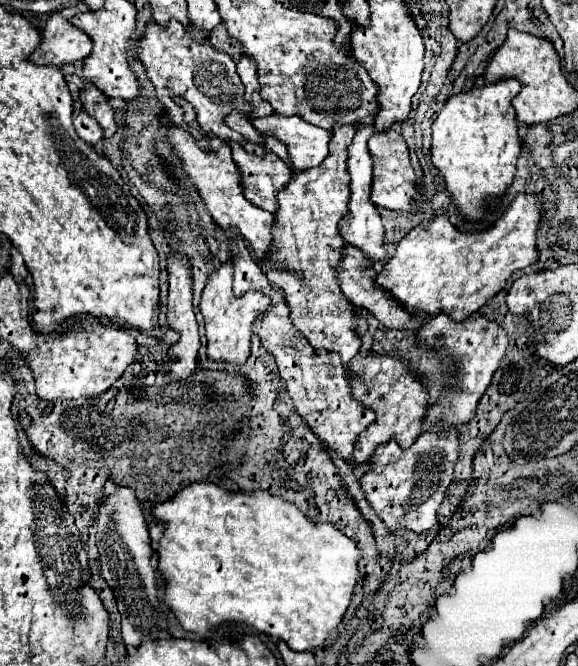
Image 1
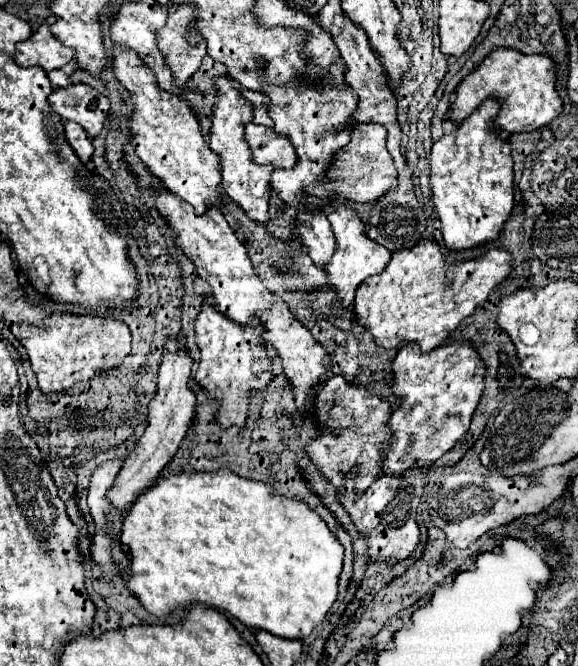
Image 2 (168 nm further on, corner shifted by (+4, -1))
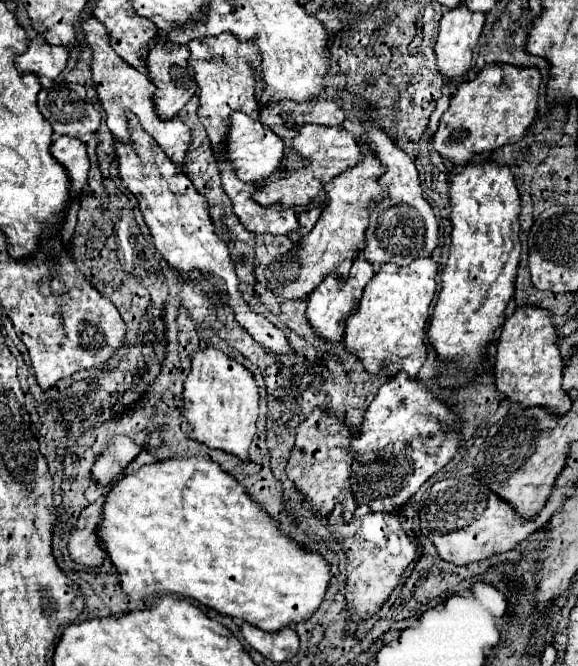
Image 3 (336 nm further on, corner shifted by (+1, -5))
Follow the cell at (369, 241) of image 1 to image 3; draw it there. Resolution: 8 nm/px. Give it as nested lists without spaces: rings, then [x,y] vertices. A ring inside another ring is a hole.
[[[356,258],[356,260],[352,260],[352,270],[348,274],[348,280],[340,280],[340,276],[328,276],[328,280],[324,280],[324,284],[320,284],[320,288],[316,288],[316,292],[312,292],[312,296],[308,300],[306,316],[318,336],[322,336],[330,342],[342,340],[344,324],[346,324],[348,316],[358,308],[362,290],[372,280],[372,276],[374,276],[374,266],[368,264],[368,260],[364,260],[364,258]]]

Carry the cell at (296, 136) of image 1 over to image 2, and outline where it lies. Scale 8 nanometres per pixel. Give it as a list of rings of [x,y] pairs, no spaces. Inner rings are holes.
[[[245,124],[245,140],[251,148],[253,162],[269,164],[273,168],[293,168],[297,154],[285,136],[277,136],[271,128],[259,124]]]

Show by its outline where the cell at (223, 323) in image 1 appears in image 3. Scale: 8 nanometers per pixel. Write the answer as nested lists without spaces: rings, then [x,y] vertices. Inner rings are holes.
[[[206,346],[204,350],[198,348],[194,352],[192,372],[184,382],[184,408],[194,440],[246,460],[250,442],[256,436],[258,404],[260,392],[252,370],[214,346]]]

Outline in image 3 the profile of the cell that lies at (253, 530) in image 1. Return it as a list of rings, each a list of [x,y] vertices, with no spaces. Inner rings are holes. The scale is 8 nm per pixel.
[[[172,458],[172,460],[162,460],[156,464],[146,464],[142,468],[138,468],[132,474],[126,474],[124,478],[120,478],[110,492],[106,494],[106,504],[104,504],[104,520],[100,524],[100,532],[98,532],[104,548],[110,554],[112,564],[118,568],[120,572],[120,584],[124,594],[128,596],[128,600],[136,602],[136,600],[144,600],[148,596],[164,596],[164,594],[180,594],[186,598],[194,598],[200,604],[214,608],[216,612],[224,614],[224,616],[232,616],[232,618],[240,618],[244,622],[250,622],[252,626],[266,630],[266,632],[280,632],[284,628],[294,628],[298,622],[306,622],[314,616],[314,612],[320,608],[320,604],[324,602],[326,590],[330,586],[330,562],[320,554],[320,552],[312,552],[308,548],[304,548],[302,544],[294,542],[290,536],[286,536],[278,524],[276,518],[272,518],[266,508],[262,504],[258,504],[248,490],[228,472],[224,472],[216,462],[212,460],[198,460],[198,458]]]

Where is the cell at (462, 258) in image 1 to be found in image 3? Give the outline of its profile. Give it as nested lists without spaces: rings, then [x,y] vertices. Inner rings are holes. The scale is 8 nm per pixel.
[[[418,258],[408,266],[384,264],[366,284],[356,314],[346,320],[344,348],[358,356],[368,372],[394,378],[404,370],[410,376],[418,376],[428,356],[426,324],[434,300],[436,272],[438,264],[432,258]]]

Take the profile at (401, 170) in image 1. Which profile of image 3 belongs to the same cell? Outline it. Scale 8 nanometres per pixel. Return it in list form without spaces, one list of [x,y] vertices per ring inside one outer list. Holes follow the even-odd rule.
[[[306,124],[298,130],[298,136],[292,140],[292,146],[304,158],[308,158],[310,164],[306,168],[296,170],[294,174],[280,174],[278,178],[264,178],[260,182],[262,188],[252,196],[258,204],[270,206],[274,202],[282,202],[284,208],[288,208],[288,206],[308,206],[308,204],[324,198],[324,184],[332,182],[340,172],[346,172],[346,168],[354,168],[362,160],[358,140],[344,126],[326,128],[326,126]]]

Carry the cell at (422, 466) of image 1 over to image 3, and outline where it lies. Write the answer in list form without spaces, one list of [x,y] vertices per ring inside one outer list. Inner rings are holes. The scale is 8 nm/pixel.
[[[336,504],[336,508],[328,514],[332,536],[344,544],[344,552],[348,556],[346,602],[348,608],[354,612],[348,626],[350,632],[356,630],[358,620],[370,618],[380,610],[380,606],[388,600],[390,592],[404,574],[406,566],[416,556],[416,544],[402,530],[402,520],[404,512],[400,512],[400,508],[392,512],[372,512],[368,506],[358,506],[350,522],[344,522],[342,518],[342,504]]]

